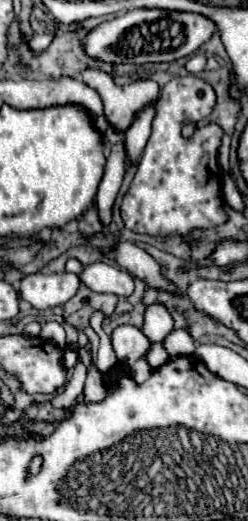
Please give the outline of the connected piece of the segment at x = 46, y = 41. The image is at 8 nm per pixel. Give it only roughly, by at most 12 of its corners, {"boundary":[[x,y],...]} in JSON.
{"boundary":[[33,34],[29,46],[41,52],[51,44],[51,34]]}

